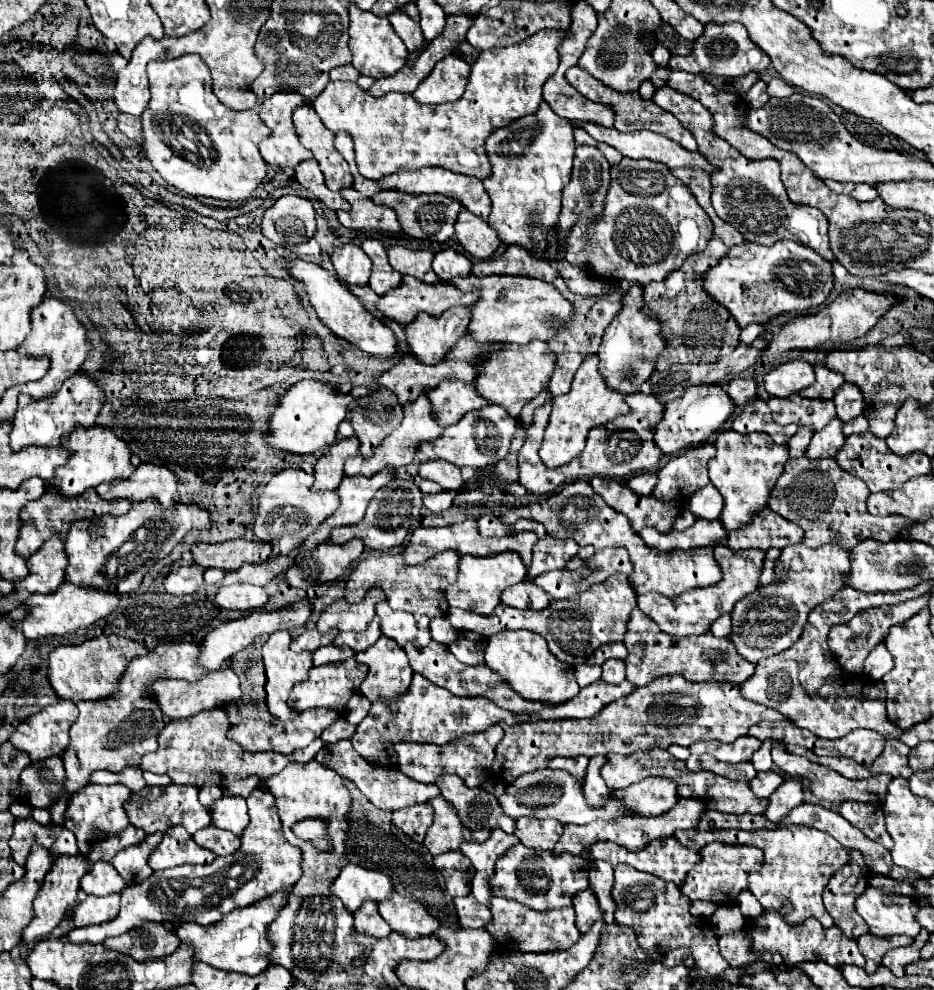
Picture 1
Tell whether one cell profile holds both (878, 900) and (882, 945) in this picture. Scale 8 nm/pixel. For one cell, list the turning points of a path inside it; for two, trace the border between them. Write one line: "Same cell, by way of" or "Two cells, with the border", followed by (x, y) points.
Two cells, with the border (869, 933), (874, 934), (874, 937), (881, 938), (890, 938), (897, 937), (898, 935), (905, 935), (906, 937), (911, 937), (912, 939)

